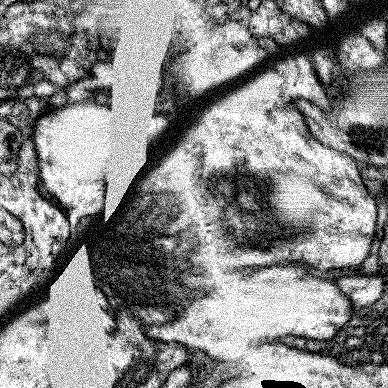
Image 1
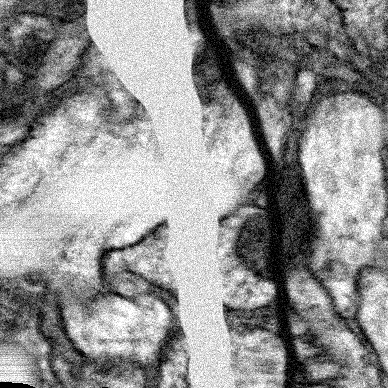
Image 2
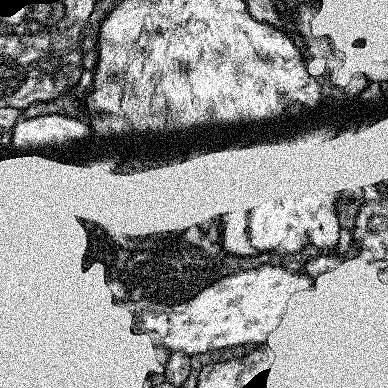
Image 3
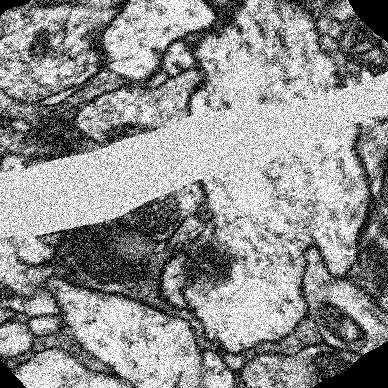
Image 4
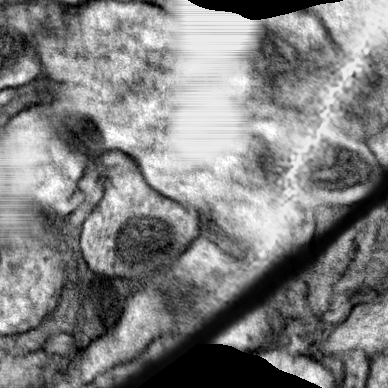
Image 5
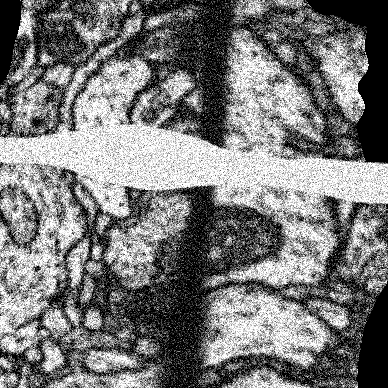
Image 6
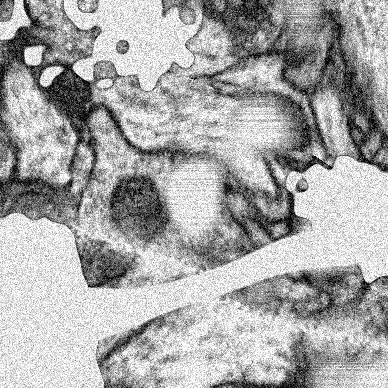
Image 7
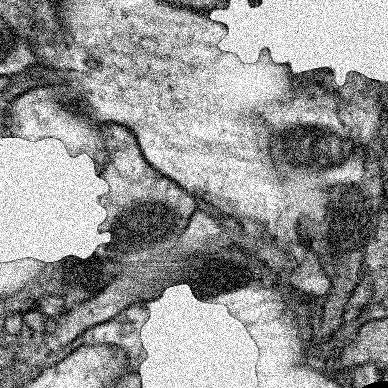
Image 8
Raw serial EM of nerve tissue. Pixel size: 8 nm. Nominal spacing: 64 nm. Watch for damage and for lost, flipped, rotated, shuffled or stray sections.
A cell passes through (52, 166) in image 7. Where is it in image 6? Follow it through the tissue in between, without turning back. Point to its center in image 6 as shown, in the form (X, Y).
(102, 112)

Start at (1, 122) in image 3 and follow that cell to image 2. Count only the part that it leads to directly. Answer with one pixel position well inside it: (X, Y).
(65, 369)

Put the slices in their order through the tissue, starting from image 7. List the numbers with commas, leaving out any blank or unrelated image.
7, 5, 8, 2, 3, 4, 1, 6

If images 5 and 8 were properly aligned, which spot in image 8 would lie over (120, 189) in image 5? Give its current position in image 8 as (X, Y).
(118, 163)

